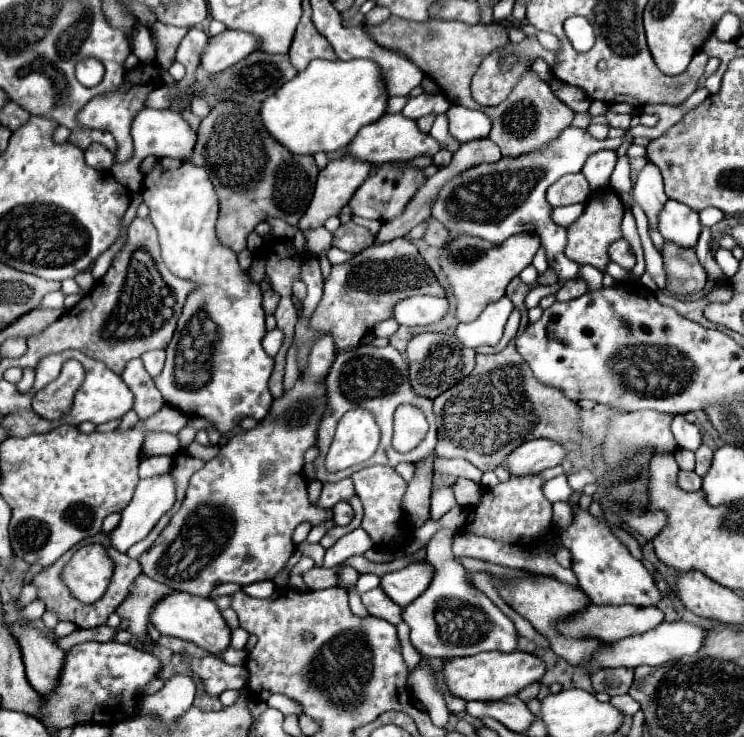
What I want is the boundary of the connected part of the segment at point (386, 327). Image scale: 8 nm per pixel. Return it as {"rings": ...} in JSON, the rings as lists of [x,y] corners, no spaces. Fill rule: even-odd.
{"rings":[[[384,320],[384,322],[378,322],[376,326],[374,326],[374,334],[376,336],[384,336],[384,338],[390,338],[394,332],[398,330],[398,324],[394,322],[394,320]]]}

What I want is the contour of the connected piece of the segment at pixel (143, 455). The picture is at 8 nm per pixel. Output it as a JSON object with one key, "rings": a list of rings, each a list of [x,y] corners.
{"rings":[[[155,432],[146,435],[140,452],[140,462],[156,454],[168,454],[174,456],[174,452],[180,450],[178,438],[174,434]]]}

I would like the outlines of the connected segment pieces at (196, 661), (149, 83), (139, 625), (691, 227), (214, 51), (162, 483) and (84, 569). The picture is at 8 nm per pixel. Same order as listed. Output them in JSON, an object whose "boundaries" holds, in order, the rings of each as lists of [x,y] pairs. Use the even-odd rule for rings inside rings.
{"boundaries":[[[[182,654],[182,660],[202,680],[208,696],[218,696],[224,690],[240,690],[248,684],[248,670],[244,666],[230,666],[212,654],[202,658]]],[[[140,64],[138,68],[134,68],[134,72],[126,72],[122,88],[118,88],[118,92],[114,94],[106,94],[106,96],[98,96],[94,100],[90,100],[90,104],[86,104],[86,108],[82,108],[82,114],[78,116],[78,122],[84,128],[100,128],[100,130],[108,130],[114,140],[116,140],[116,162],[128,162],[134,156],[134,148],[132,148],[132,136],[130,136],[130,122],[134,112],[138,112],[140,108],[144,108],[144,98],[146,94],[156,88],[160,84],[158,80],[158,68],[148,68],[150,64]]],[[[140,574],[136,592],[132,592],[130,598],[126,602],[122,602],[116,612],[122,618],[130,620],[130,628],[128,630],[132,630],[136,636],[142,636],[142,634],[146,634],[146,624],[148,624],[150,610],[168,592],[172,592],[172,590],[168,590],[164,584],[158,584],[158,582],[150,580],[148,576]]],[[[668,200],[660,212],[660,234],[666,242],[672,242],[680,248],[694,248],[700,236],[700,222],[698,212],[688,208],[682,202]]],[[[224,30],[222,34],[210,36],[206,48],[200,56],[200,66],[208,74],[216,74],[226,70],[228,66],[236,64],[238,60],[246,58],[250,52],[254,52],[258,46],[258,38],[250,36],[246,32],[234,32]]],[[[170,474],[140,480],[140,482],[138,482],[138,488],[136,488],[136,492],[134,492],[132,502],[122,510],[122,520],[120,520],[120,524],[108,534],[108,536],[110,536],[110,546],[116,548],[118,552],[128,552],[128,548],[130,548],[132,544],[140,542],[140,540],[156,526],[156,522],[172,508],[174,500],[176,500],[174,480],[172,480]]],[[[100,544],[82,546],[62,570],[66,586],[86,604],[96,602],[104,594],[110,576],[112,562]]]]}

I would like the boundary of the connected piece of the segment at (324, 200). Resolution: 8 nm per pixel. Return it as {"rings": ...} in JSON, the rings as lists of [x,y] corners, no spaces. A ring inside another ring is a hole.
{"rings":[[[344,154],[340,160],[332,160],[328,162],[328,166],[324,170],[320,170],[318,174],[318,182],[316,182],[316,190],[312,196],[312,202],[308,206],[308,210],[304,212],[304,216],[298,222],[300,230],[312,230],[312,228],[320,228],[324,226],[324,222],[332,216],[338,216],[340,210],[350,202],[352,194],[356,192],[356,188],[360,188],[360,184],[366,180],[366,176],[370,174],[370,164],[366,162],[358,162],[352,156]]]}

